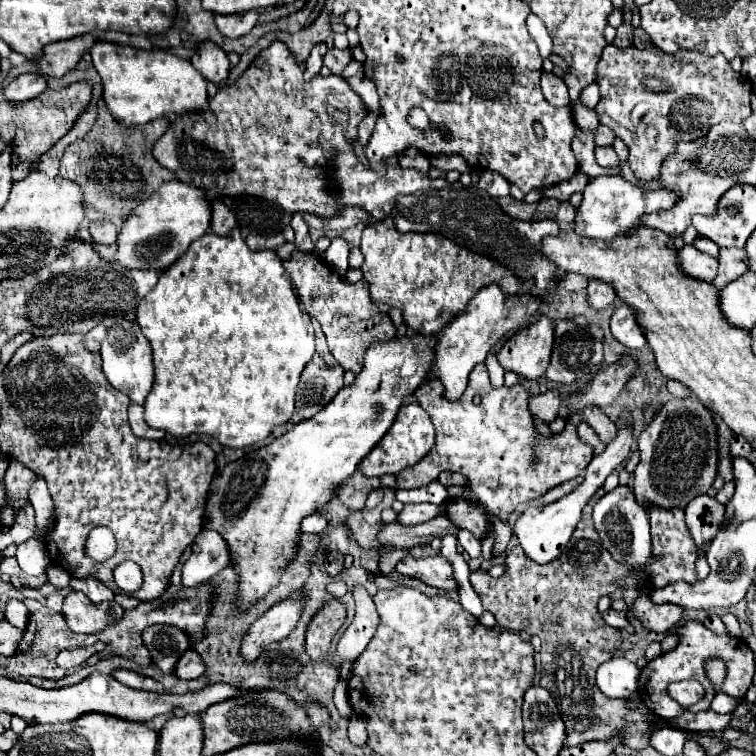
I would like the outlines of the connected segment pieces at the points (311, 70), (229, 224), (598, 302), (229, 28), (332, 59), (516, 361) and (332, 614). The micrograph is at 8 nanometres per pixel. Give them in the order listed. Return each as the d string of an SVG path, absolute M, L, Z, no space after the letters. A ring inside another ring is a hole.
M314 45L308 61L306 61L306 71L304 71L304 79L310 81L312 77L316 77L320 73L320 67L322 67L322 49L320 45Z
M214 201L212 203L212 231L216 235L230 235L230 231L236 227L238 227L238 221L232 215L232 211L224 203Z
M592 279L588 283L588 303L594 309L606 309L614 301L616 301L616 291L608 283L598 281L598 279Z
M248 11L248 13L234 13L234 15L214 15L216 27L218 31L228 37L228 39L240 39L242 35L246 35L258 21L258 13L256 11Z
M330 49L328 53L326 53L326 57L324 57L324 65L334 73L334 75L342 75L342 69L350 63L350 59L352 59L352 55L350 55L350 49L344 49L344 51L340 51L340 49Z
M542 315L534 325L514 333L496 357L506 371L514 371L524 379L540 379L550 363L552 343L552 321Z
M332 599L328 601L312 619L308 633L306 633L306 653L312 657L312 661L326 661L328 659L328 647L336 633L336 629L346 619L346 607Z

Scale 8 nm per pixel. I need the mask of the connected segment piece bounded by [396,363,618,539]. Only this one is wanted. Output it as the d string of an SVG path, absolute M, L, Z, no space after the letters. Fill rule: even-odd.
M484 363L472 369L464 395L454 403L444 399L444 387L440 381L424 381L414 395L418 405L426 409L436 427L436 445L418 465L406 467L402 473L396 475L396 487L422 487L434 481L442 471L458 471L466 475L470 479L468 487L480 503L452 499L448 503L448 517L454 521L454 525L472 531L478 539L486 535L490 519L498 517L502 521L508 521L516 505L528 503L544 495L548 489L584 473L594 457L594 449L580 441L576 431L580 423L588 423L602 441L612 441L618 433L616 425L600 407L590 407L582 413L572 415L562 433L538 439L534 431L534 421L528 413L526 389L520 383L516 383L514 387L492 387ZM476 395L480 397L480 405L472 403ZM534 445L538 445L536 455Z

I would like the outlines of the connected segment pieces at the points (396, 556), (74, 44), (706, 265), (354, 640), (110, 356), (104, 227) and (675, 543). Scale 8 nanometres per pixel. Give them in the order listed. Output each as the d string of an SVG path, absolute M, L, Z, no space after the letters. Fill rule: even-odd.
M394 549L394 551L390 551L390 553L380 555L380 571L382 571L384 575L392 573L394 567L396 567L396 563L398 563L402 557L404 557L404 555L400 555L400 549Z
M82 35L82 37L74 37L70 41L56 41L56 43L50 43L44 47L44 55L38 59L40 63L40 71L42 75L48 75L48 77L62 77L66 75L68 71L72 71L82 55L86 51L90 51L90 47L100 41L98 35Z
M686 245L680 249L680 265L682 271L690 277L702 279L702 281L714 281L718 273L718 257L710 257L706 253L700 253L694 245Z
M354 585L352 589L356 601L356 615L354 621L348 625L344 635L340 637L336 651L334 651L334 667L340 671L342 663L354 661L370 643L378 627L378 613L374 607L372 597L364 589L364 585Z
M122 321L120 325L114 325L108 329L108 335L100 349L102 355L102 369L106 379L112 383L114 389L122 391L130 397L130 401L144 405L146 393L150 393L152 381L154 381L154 369L152 369L152 353L150 345L146 343L146 337L142 335L138 323Z
M108 219L90 223L90 233L92 233L92 239L102 245L112 245L116 243L116 237L118 237L118 229Z
M650 509L650 525L652 525L652 545L654 545L654 557L648 567L648 579L654 587L666 587L666 583L674 581L696 581L696 559L700 555L700 549L696 547L686 523L684 523L684 511L682 509Z

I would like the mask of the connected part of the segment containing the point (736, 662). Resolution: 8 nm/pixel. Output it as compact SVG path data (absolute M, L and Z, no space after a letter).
M686 621L682 627L676 629L676 633L680 635L678 647L668 651L668 653L658 655L652 661L648 661L644 665L644 669L640 671L640 677L638 677L640 697L642 697L644 705L656 717L671 720L680 716L680 713L684 711L679 703L676 703L666 691L666 687L672 681L682 681L682 679L696 679L696 681L700 681L704 685L704 691L706 691L704 699L692 705L689 711L698 713L710 707L711 701L714 699L714 687L708 681L704 667L706 667L706 661L712 659L712 657L718 657L718 659L722 659L726 663L726 677L724 677L724 683L722 683L722 691L726 695L732 695L732 697L744 697L746 695L748 687L752 685L752 677L754 677L754 655L752 655L750 647L744 643L744 639L738 639L738 637L732 637L732 635L716 635L710 629L706 629L700 621Z

